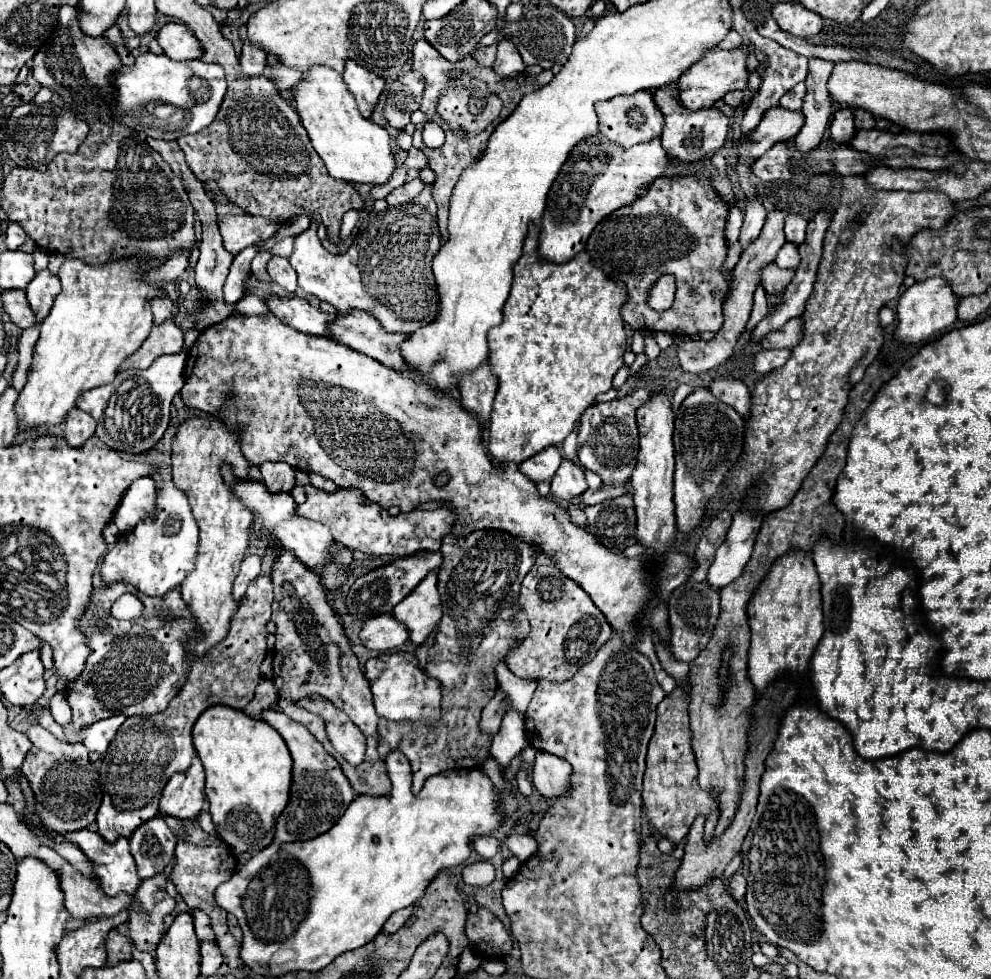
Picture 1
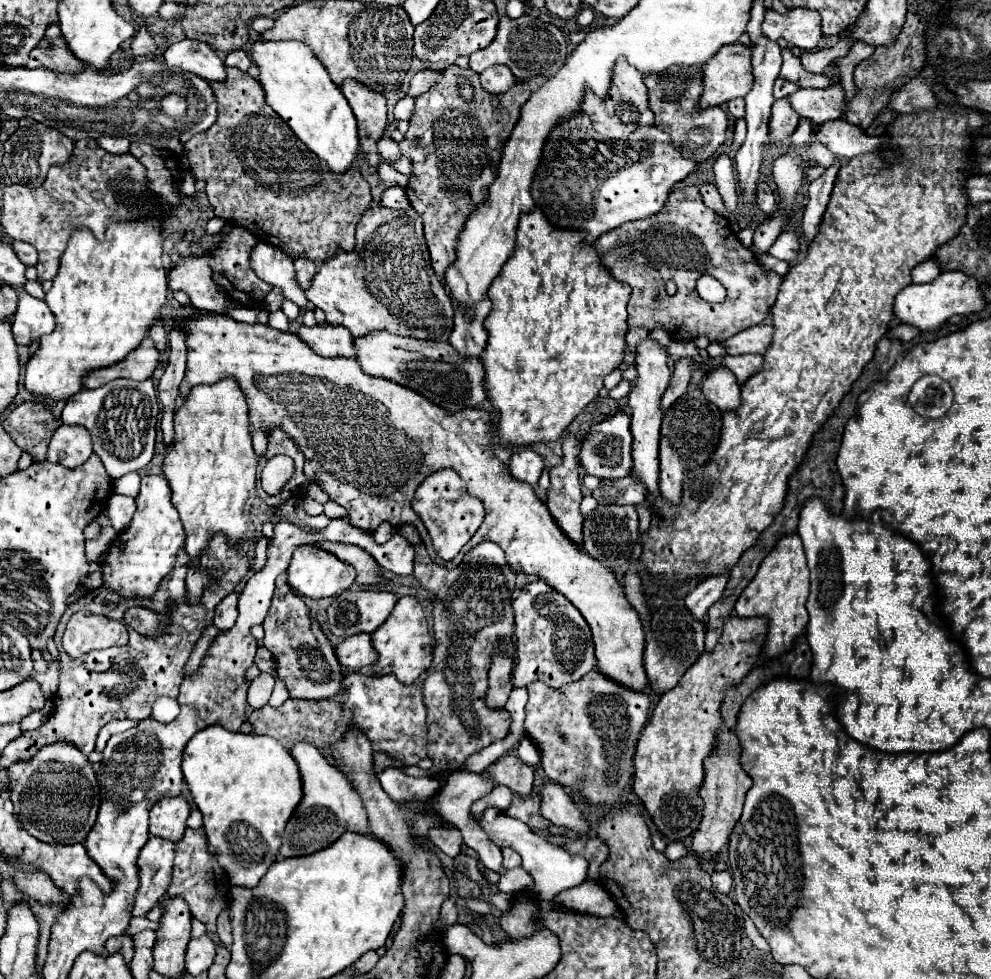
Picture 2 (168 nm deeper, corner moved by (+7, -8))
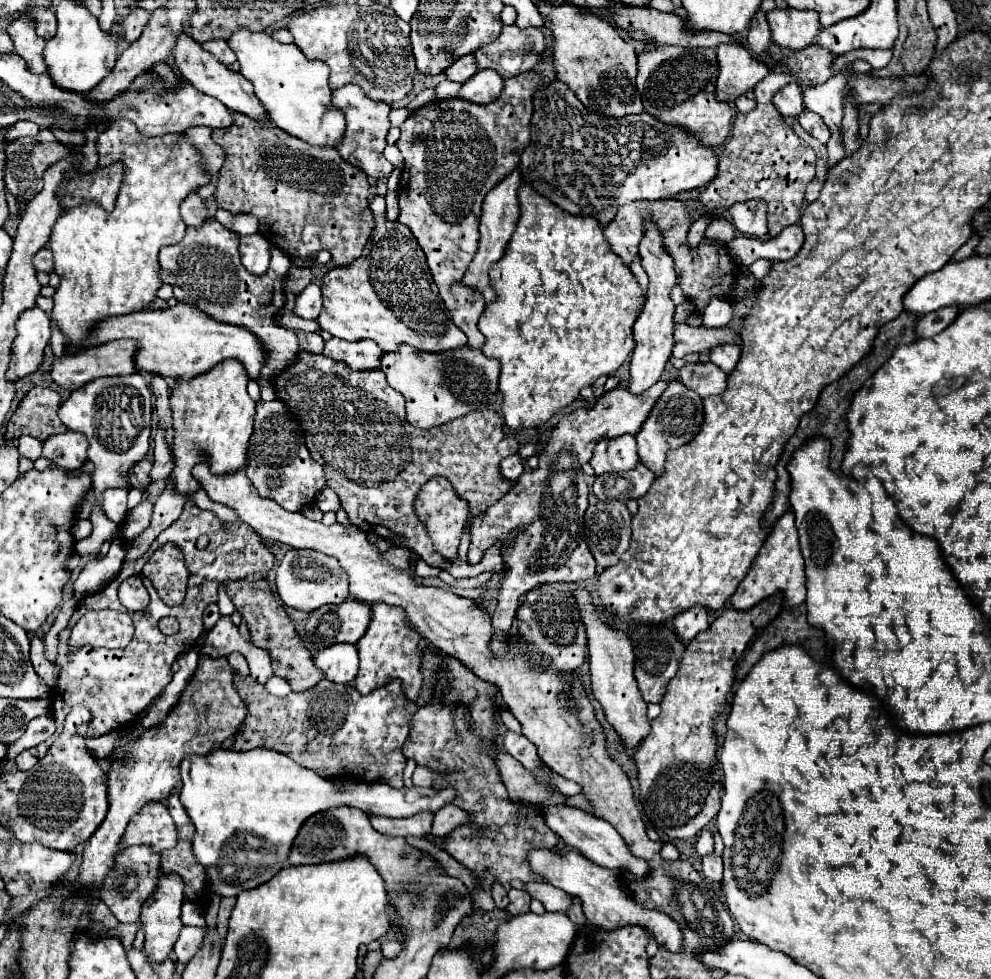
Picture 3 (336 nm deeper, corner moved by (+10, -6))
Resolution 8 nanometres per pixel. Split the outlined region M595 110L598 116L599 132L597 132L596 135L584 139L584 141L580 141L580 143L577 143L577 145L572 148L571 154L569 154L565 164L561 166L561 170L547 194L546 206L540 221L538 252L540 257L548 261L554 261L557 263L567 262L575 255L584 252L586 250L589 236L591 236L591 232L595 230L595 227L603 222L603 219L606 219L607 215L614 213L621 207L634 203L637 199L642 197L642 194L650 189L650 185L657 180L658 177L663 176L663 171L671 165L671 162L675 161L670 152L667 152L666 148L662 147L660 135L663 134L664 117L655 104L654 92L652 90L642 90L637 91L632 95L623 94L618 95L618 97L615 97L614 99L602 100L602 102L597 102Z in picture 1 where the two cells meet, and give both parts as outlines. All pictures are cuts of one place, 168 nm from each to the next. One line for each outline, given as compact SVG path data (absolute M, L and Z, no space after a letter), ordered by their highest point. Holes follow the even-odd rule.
M642 90L632 95L618 95L614 99L597 102L595 110L598 116L599 132L609 141L619 143L619 146L629 149L633 145L646 143L655 136L663 134L664 117L654 100L652 90Z
M600 132L577 143L547 194L540 221L540 257L563 263L584 252L595 227L607 215L642 197L673 161L674 157L662 147L660 136L629 149L609 141Z

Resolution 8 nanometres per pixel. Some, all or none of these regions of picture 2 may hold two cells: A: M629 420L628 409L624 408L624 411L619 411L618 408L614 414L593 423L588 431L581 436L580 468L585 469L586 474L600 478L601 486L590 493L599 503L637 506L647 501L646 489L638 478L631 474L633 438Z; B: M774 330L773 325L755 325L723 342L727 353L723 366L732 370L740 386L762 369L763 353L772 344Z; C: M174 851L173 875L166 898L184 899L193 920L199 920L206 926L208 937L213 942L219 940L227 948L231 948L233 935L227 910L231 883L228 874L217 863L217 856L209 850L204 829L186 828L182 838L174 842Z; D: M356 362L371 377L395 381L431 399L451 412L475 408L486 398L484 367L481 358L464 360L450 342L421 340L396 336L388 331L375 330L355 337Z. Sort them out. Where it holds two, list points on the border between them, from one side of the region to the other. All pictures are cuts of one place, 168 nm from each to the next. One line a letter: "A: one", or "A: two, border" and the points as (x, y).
A: two, border (630, 474), (620, 478), (601, 480)
B: two, border (727, 354), (738, 355), (753, 352), (762, 355)
C: two, border (226, 910), (224, 909), (216, 917), (216, 933), (219, 939)
D: one

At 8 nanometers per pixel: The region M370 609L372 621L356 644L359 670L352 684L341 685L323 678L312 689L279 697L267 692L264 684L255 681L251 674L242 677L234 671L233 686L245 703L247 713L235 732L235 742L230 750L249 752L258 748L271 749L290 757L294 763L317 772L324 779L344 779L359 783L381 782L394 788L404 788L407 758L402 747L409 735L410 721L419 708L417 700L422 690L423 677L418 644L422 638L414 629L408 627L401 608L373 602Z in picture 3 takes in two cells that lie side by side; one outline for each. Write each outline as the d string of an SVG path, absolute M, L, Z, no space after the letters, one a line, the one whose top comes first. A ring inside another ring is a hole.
M373 602L372 621L367 631L357 642L359 670L354 679L354 686L358 693L367 695L375 689L388 685L391 680L398 680L403 693L409 701L417 702L422 690L423 677L420 670L420 649L418 644L422 638L414 629L408 627L404 611L385 603Z
M234 671L233 686L245 703L247 713L235 732L235 742L230 750L249 752L258 748L271 749L290 757L294 763L317 772L324 779L344 779L359 783L381 782L394 788L404 788L407 758L402 747L409 735L410 721L419 707L417 702L409 701L405 697L398 680L391 680L385 687L363 695L357 692L353 683L341 685L323 678L312 689L279 697L267 692L264 684L255 681L251 674L242 677Z

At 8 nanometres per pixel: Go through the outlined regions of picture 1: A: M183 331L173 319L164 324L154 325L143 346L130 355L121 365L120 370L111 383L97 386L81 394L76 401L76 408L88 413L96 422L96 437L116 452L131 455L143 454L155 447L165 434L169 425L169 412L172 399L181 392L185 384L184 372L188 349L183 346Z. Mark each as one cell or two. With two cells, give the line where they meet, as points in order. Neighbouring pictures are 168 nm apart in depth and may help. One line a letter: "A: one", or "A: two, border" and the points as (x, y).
A: two, border (183, 347), (178, 352), (161, 354), (144, 369), (126, 368), (120, 370)

